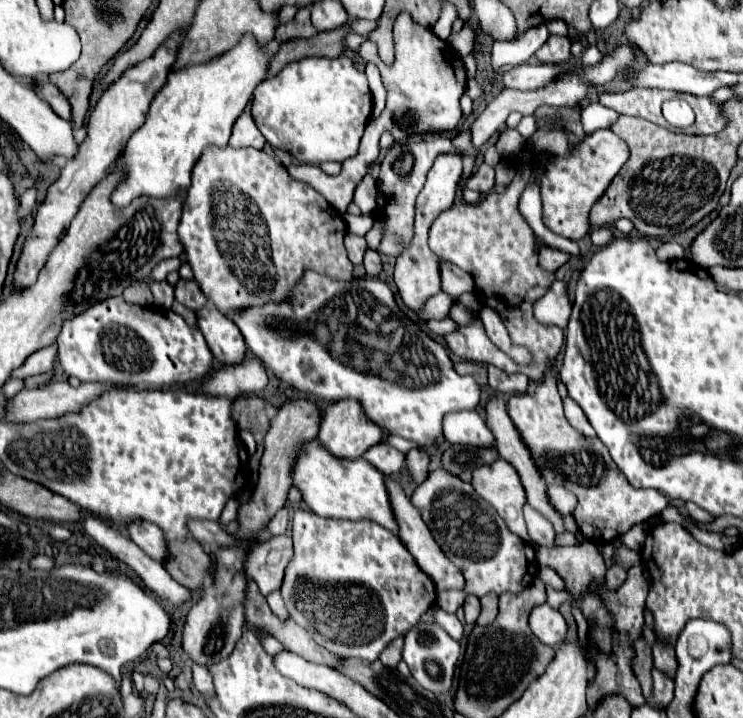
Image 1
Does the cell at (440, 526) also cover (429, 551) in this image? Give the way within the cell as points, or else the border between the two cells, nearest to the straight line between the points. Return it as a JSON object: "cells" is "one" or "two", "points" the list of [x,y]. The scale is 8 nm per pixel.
{"cells":"two","points":[[411,500],[413,506],[416,506],[417,510],[421,513],[423,522],[431,531],[440,549],[462,574]]}

